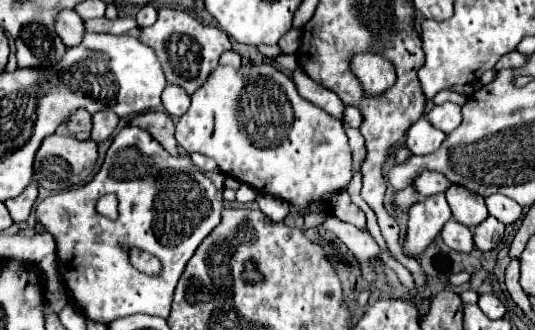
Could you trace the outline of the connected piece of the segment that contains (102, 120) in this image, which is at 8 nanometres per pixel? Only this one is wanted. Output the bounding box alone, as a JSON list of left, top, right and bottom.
[91,109,119,141]

